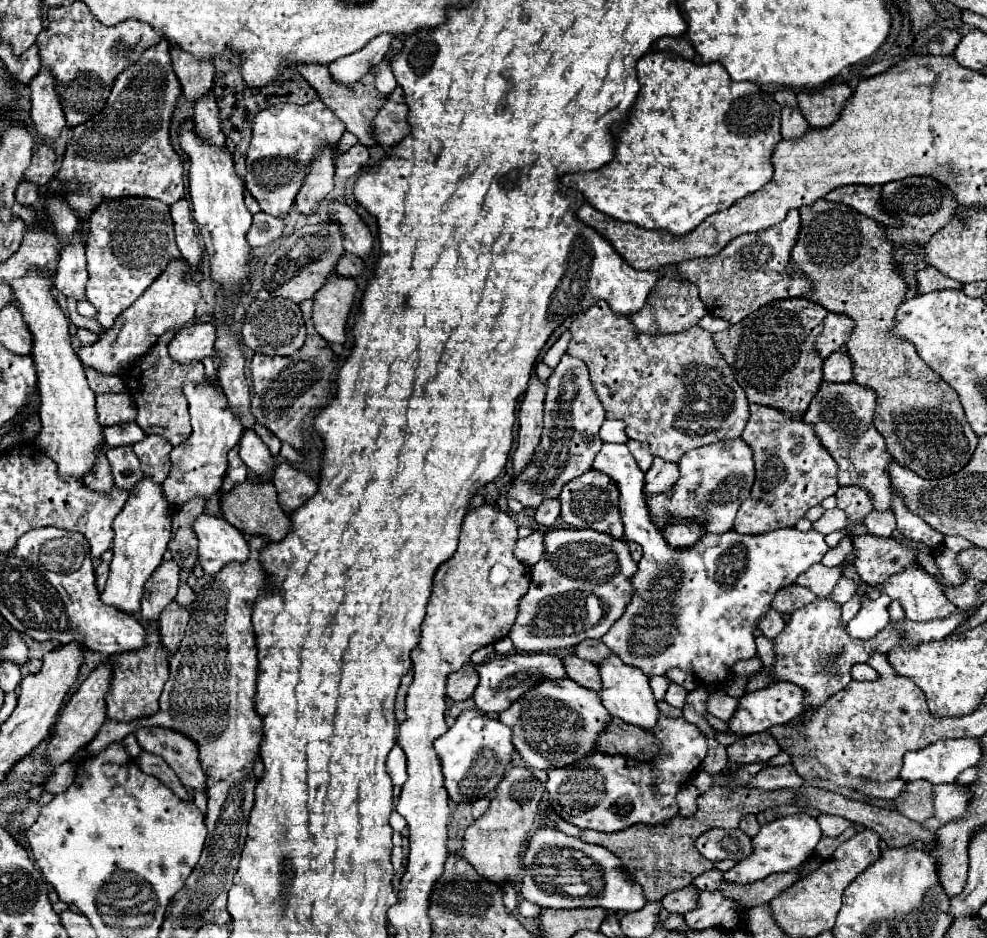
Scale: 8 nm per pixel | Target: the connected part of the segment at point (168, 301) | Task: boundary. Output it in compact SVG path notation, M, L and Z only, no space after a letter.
M174 259L166 267L166 271L144 291L144 295L118 317L114 329L106 331L94 345L78 347L76 353L84 367L94 367L100 373L118 375L122 373L122 369L128 369L138 357L142 357L142 353L146 353L164 331L192 325L196 303L202 295L198 285L190 285L188 281L184 281L184 271L188 267L190 265L184 259Z

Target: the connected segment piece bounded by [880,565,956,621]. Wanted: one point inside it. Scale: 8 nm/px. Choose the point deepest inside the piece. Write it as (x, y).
(922, 599)

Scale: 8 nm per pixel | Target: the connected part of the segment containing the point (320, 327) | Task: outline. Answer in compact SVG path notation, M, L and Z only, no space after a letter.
M330 273L326 283L316 291L312 321L320 337L324 337L328 343L346 341L346 319L354 303L354 293L356 281L336 273Z

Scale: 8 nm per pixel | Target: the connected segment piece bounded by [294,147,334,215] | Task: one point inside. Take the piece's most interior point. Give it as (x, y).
(318, 182)

